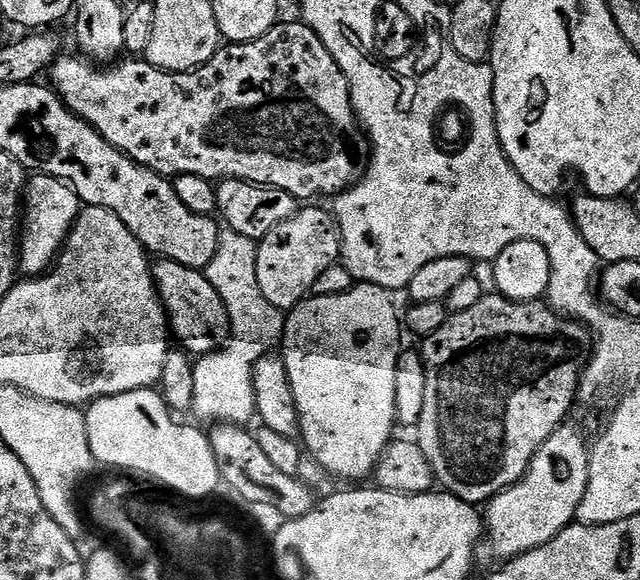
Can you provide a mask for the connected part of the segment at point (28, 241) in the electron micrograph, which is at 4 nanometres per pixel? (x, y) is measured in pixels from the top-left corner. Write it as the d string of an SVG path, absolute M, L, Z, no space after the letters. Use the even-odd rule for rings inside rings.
M32 175L25 184L25 195L21 205L21 235L18 237L18 271L24 277L42 276L55 263L59 251L75 226L81 211L79 196L65 182L52 176Z

